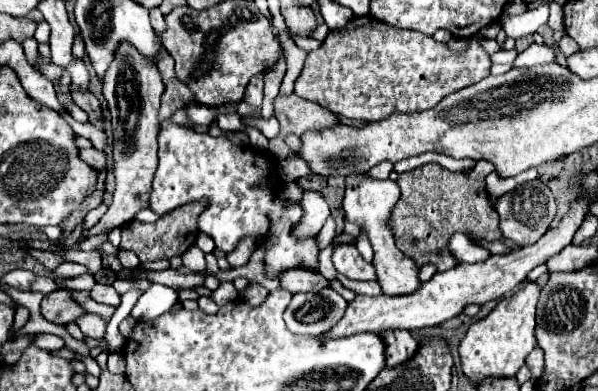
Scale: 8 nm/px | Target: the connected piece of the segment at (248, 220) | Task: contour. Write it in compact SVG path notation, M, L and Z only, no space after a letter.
M171 120L161 122L161 132L159 132L159 168L153 178L153 192L151 192L151 210L159 216L191 204L195 200L207 200L205 210L197 218L197 230L211 236L215 242L215 248L219 248L225 254L231 254L237 250L239 242L251 238L255 248L261 248L265 252L265 274L267 278L277 280L285 270L293 268L303 268L309 272L319 270L319 248L315 236L309 238L297 238L293 234L295 226L299 226L303 218L303 208L301 202L287 202L277 194L279 180L275 176L273 180L273 164L277 160L269 156L265 150L257 150L253 146L235 146L227 140L227 136L209 136L209 134L199 134L191 128L173 124Z

